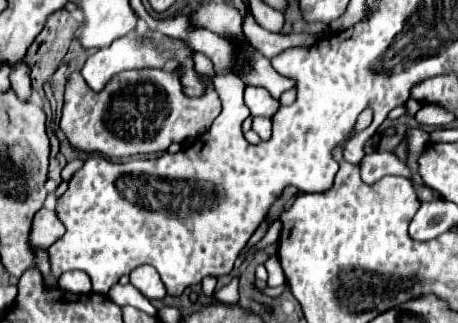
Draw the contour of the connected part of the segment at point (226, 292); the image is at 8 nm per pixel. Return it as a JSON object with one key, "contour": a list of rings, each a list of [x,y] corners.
{"contour":[[[235,276],[228,285],[215,291],[213,297],[218,302],[236,304],[239,299],[238,287],[239,276]]]}

